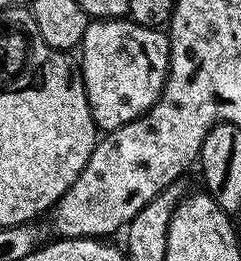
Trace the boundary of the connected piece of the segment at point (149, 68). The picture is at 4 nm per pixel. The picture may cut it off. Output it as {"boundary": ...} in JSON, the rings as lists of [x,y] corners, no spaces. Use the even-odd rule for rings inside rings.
{"boundary":[[[122,18],[88,21],[81,43],[83,87],[96,127],[106,132],[137,120],[163,95],[167,79],[170,37],[162,29],[145,28]]]}

